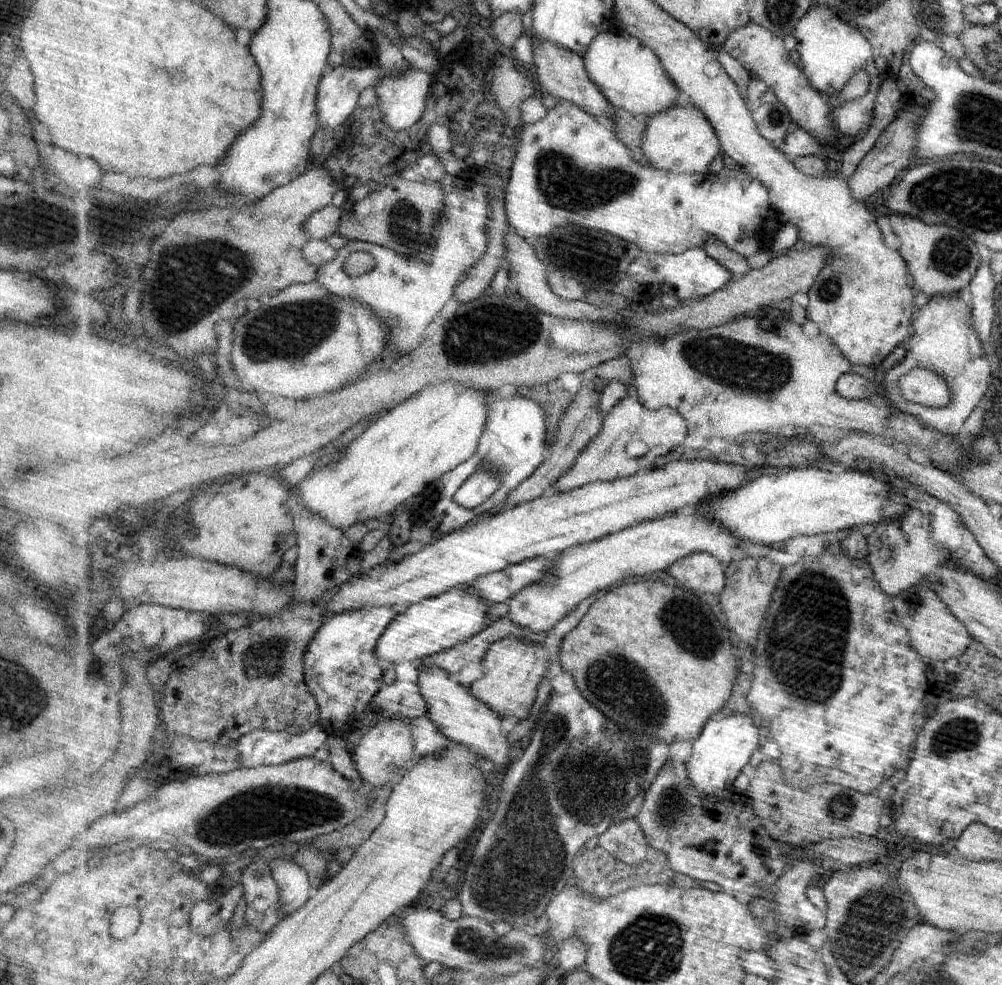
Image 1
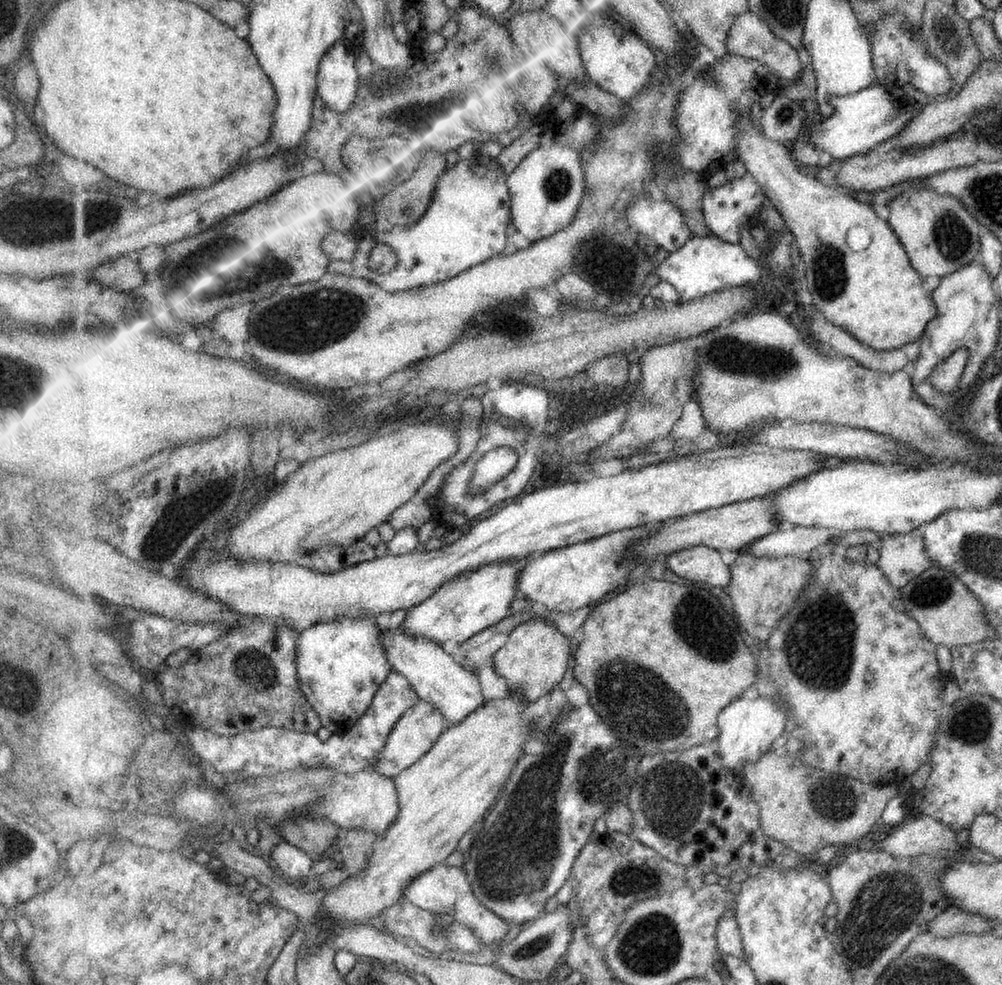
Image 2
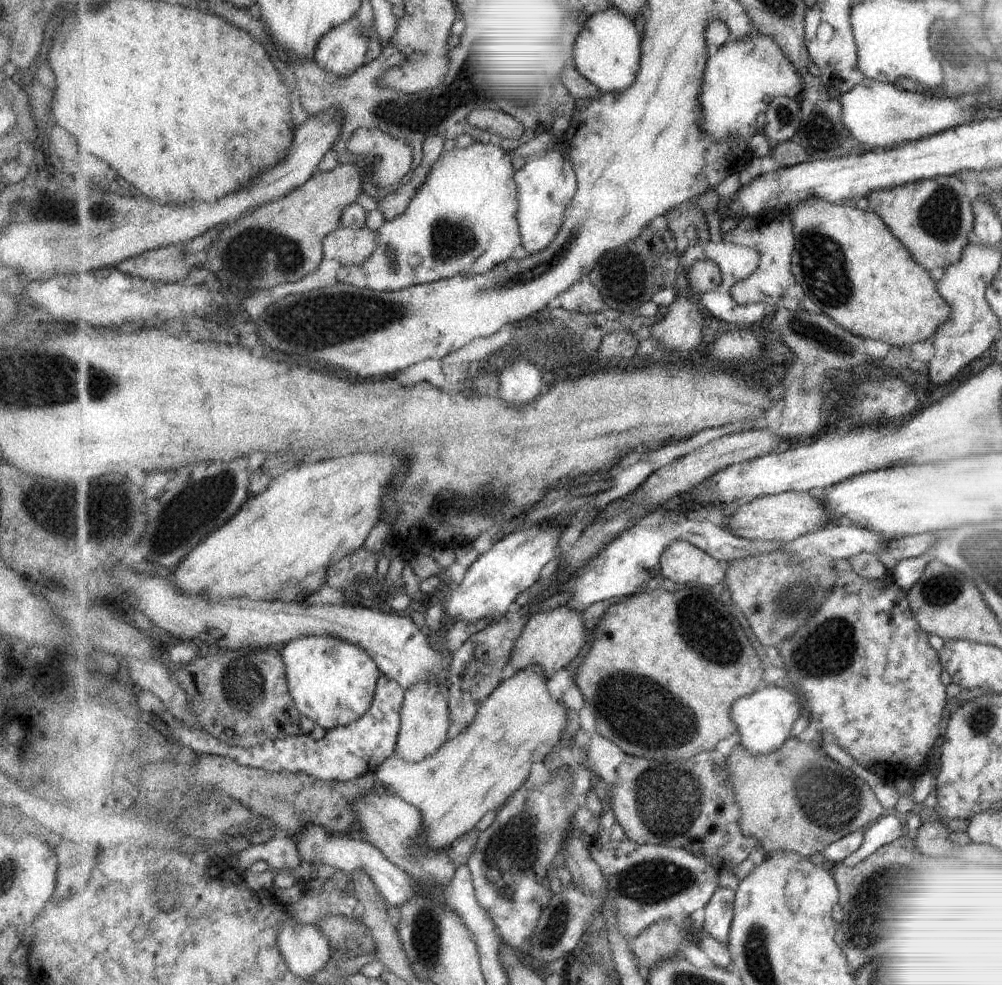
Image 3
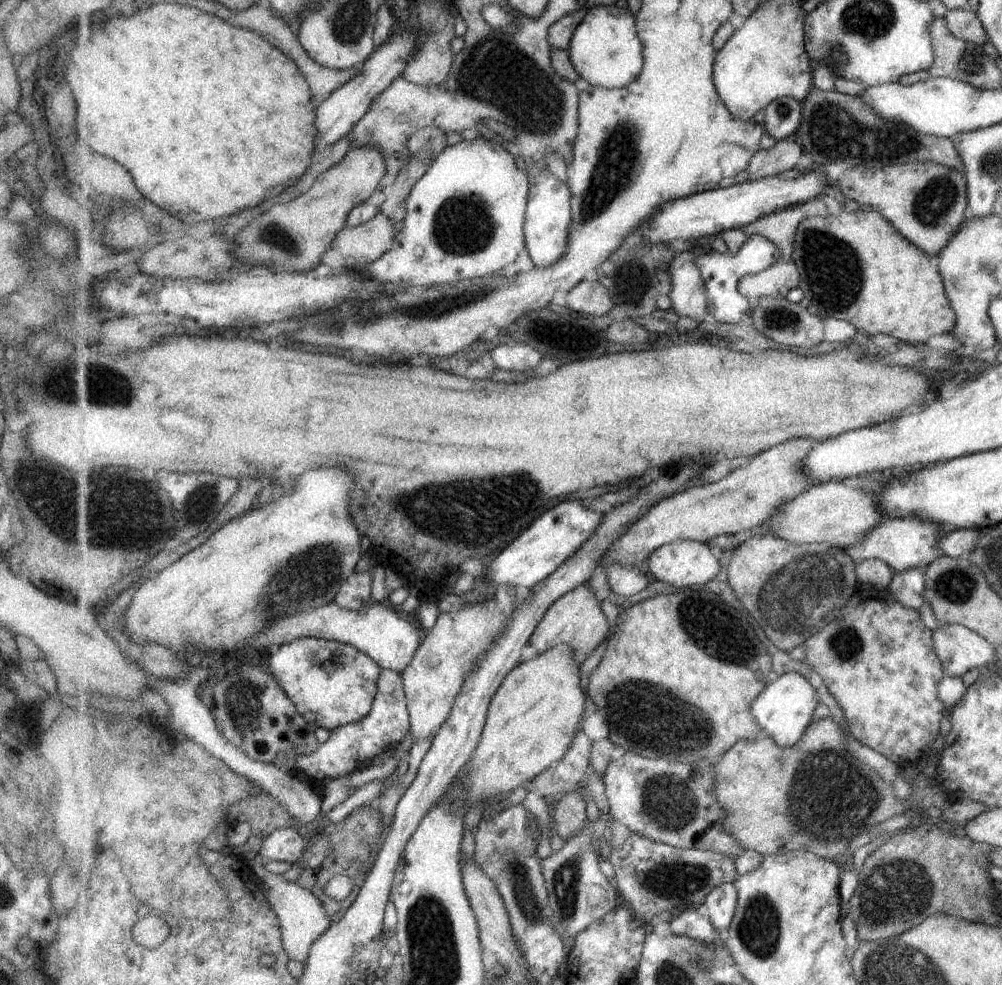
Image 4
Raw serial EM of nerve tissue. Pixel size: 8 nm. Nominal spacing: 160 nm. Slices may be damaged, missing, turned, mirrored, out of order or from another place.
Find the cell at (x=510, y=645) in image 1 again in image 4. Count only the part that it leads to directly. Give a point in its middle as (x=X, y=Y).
(x=577, y=620)

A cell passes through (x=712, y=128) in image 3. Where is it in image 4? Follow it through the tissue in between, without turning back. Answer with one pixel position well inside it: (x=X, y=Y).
(x=767, y=59)

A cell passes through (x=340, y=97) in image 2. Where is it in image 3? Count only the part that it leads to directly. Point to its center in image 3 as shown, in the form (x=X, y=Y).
(x=343, y=51)

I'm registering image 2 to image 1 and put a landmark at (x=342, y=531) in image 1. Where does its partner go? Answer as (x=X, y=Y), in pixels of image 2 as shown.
(x=345, y=528)

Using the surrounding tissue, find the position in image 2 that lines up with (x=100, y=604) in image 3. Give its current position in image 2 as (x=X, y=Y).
(x=103, y=601)

